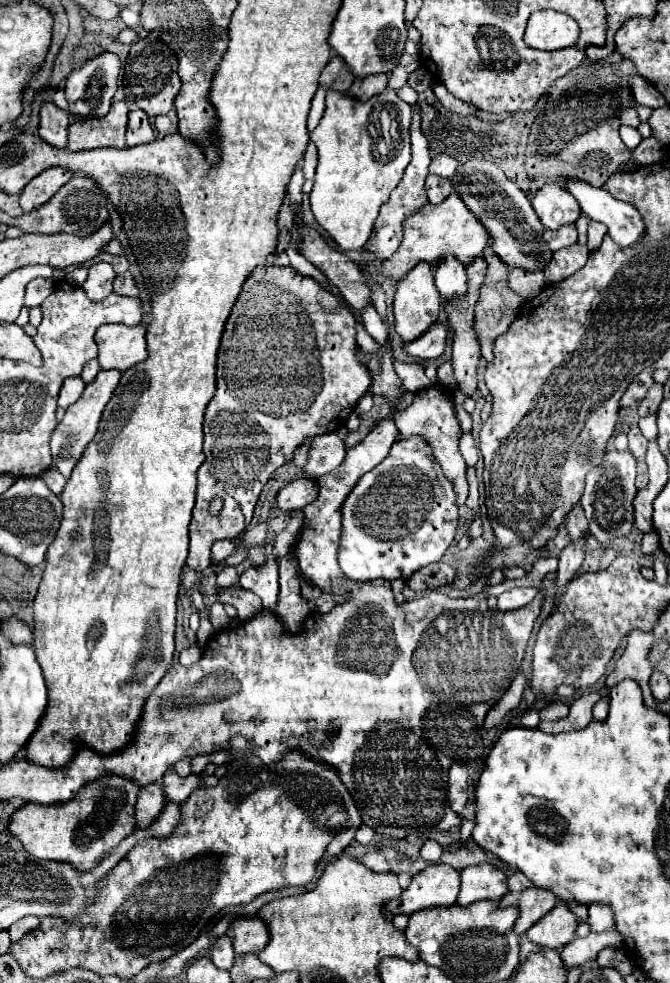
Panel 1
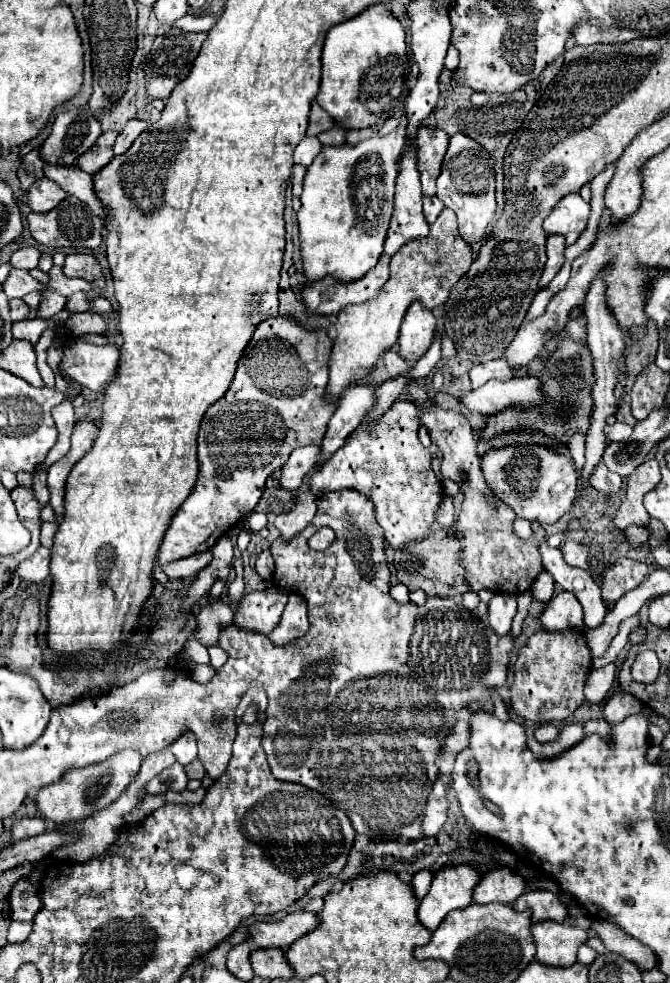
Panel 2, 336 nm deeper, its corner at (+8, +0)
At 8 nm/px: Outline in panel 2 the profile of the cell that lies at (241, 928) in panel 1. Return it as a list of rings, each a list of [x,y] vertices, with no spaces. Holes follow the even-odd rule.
[[[297,910],[287,914],[277,922],[255,922],[249,926],[249,940],[257,948],[281,948],[291,946],[301,934],[317,926],[317,916],[307,910]]]

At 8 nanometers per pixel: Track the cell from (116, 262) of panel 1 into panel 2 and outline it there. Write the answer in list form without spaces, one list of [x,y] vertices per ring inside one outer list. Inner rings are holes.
[[[69,254],[65,258],[63,274],[69,278],[83,278],[97,288],[105,288],[105,278],[101,272],[101,264],[93,254]]]

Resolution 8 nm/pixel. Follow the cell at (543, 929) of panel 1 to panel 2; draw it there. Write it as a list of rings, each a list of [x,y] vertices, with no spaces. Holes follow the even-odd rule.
[[[537,922],[531,926],[535,940],[535,960],[549,966],[571,966],[577,960],[577,948],[587,940],[583,928],[561,922]]]

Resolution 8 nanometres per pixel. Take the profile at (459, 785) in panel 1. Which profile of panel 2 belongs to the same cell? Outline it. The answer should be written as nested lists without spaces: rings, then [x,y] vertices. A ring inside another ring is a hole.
[[[435,782],[431,786],[431,792],[427,796],[427,804],[423,810],[423,820],[421,820],[421,832],[425,836],[437,836],[437,832],[441,830],[441,826],[447,820],[447,808],[449,808],[449,800],[447,800],[447,788],[443,782]]]

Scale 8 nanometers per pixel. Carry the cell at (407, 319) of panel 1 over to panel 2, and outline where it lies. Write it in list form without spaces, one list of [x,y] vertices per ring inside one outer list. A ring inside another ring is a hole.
[[[413,302],[413,306],[409,306],[397,338],[397,352],[407,362],[415,362],[425,354],[435,334],[435,322],[433,312],[425,310],[421,302]]]

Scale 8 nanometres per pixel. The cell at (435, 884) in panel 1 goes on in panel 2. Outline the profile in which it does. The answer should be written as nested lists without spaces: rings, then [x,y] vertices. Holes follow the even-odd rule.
[[[467,864],[437,870],[427,896],[419,902],[419,922],[427,930],[435,930],[451,910],[465,908],[473,902],[471,892],[479,880],[481,874]]]

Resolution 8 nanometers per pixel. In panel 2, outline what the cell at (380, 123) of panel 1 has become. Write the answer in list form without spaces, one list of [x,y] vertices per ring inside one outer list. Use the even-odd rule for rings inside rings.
[[[405,126],[387,136],[373,136],[351,146],[323,146],[307,168],[301,194],[299,240],[307,280],[333,274],[339,280],[357,280],[369,272],[381,252],[393,212],[397,160],[405,146]]]

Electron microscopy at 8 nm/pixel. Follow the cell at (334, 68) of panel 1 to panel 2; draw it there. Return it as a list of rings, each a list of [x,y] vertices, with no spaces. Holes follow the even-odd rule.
[[[313,100],[311,102],[311,116],[309,116],[309,128],[307,128],[307,134],[309,136],[317,136],[319,132],[323,130],[329,130],[333,124],[331,116]]]

